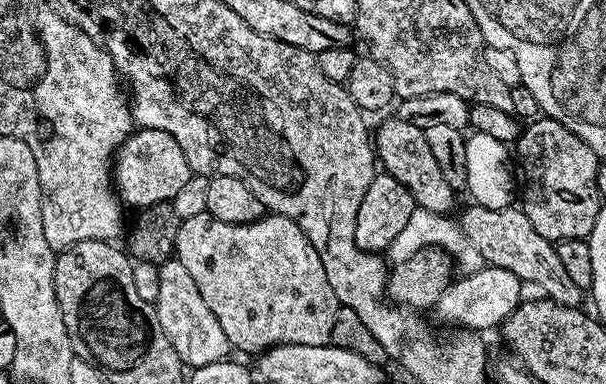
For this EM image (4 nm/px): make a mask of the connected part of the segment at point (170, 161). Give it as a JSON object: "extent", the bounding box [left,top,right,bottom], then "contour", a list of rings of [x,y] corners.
{"extent":[113,128,193,210],"contour":[[[139,128],[132,131],[113,157],[114,191],[119,193],[119,199],[124,205],[131,207],[132,204],[135,210],[142,210],[154,204],[168,203],[185,187],[185,182],[189,182],[191,175],[193,173],[185,158],[185,150],[181,150],[181,146],[177,146],[177,138],[173,138],[173,134],[165,134],[165,130]]]}

